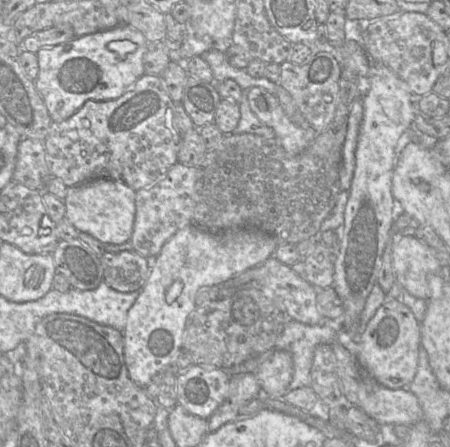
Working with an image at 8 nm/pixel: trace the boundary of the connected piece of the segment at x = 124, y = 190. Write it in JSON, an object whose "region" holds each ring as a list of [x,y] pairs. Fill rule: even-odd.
{"region":[[[94,179],[68,187],[64,199],[66,218],[79,231],[108,244],[130,241],[136,213],[136,191],[121,181]]]}

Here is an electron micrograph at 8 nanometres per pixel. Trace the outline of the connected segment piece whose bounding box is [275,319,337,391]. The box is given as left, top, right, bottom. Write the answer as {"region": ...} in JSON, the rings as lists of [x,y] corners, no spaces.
{"region":[[[288,319],[278,338],[275,349],[288,351],[293,360],[293,376],[288,391],[310,385],[310,371],[315,348],[320,344],[331,345],[337,332],[331,327],[307,325]]]}

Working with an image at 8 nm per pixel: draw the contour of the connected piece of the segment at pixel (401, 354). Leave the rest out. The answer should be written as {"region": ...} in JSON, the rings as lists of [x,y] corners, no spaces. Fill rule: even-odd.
{"region":[[[386,294],[386,299],[383,302],[383,304],[379,307],[379,309],[376,311],[375,315],[370,319],[370,321],[361,329],[361,332],[359,334],[358,337],[358,353],[357,353],[357,361],[359,363],[359,365],[370,375],[372,376],[377,382],[379,382],[381,385],[389,388],[389,389],[400,389],[400,388],[407,388],[409,386],[409,384],[413,381],[415,375],[416,375],[416,371],[417,371],[417,366],[418,366],[418,354],[419,354],[419,347],[421,344],[421,338],[420,338],[420,324],[414,317],[412,311],[403,303],[399,302],[397,299],[387,299],[387,294]]]}

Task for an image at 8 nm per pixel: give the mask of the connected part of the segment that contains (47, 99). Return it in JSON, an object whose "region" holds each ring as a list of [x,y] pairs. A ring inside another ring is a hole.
{"region":[[[121,25],[69,42],[39,50],[38,77],[34,83],[54,122],[69,119],[90,100],[108,101],[121,97],[145,74],[143,58],[148,41],[130,25]]]}

